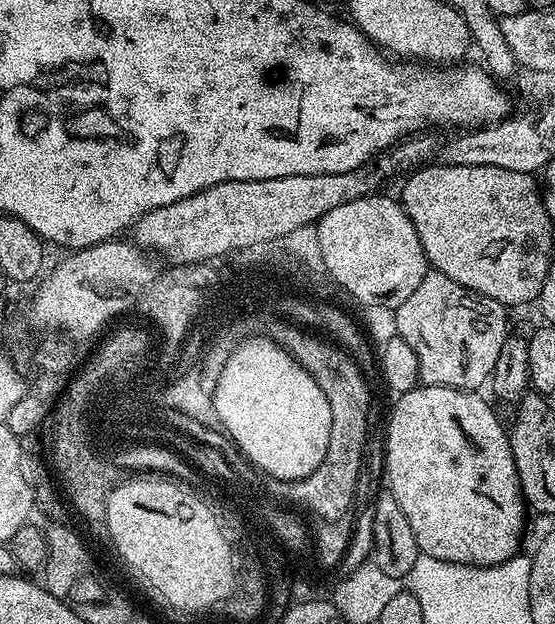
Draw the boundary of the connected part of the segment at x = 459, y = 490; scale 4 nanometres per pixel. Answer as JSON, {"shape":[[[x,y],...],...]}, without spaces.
{"shape":[[[417,386],[409,392],[399,393],[395,400],[396,405],[392,408],[392,417],[388,420],[388,484],[386,488],[394,494],[394,498],[398,498],[398,506],[402,506],[402,514],[406,514],[406,522],[410,522],[410,530],[414,530],[414,538],[418,542],[421,553],[430,558],[438,558],[442,562],[475,564],[478,568],[494,566],[511,560],[521,551],[520,535],[524,532],[526,505],[524,495],[520,492],[520,479],[512,457],[512,442],[505,425],[504,428],[500,425],[495,410],[480,397],[480,394],[462,388]]]}

